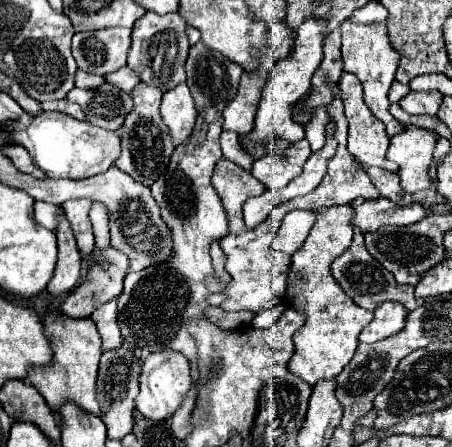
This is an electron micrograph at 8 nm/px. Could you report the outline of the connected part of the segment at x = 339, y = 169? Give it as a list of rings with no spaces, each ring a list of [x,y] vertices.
[[[333,83],[333,95],[335,99],[327,105],[327,113],[331,117],[331,121],[335,123],[335,131],[333,131],[333,137],[337,139],[337,153],[329,159],[329,165],[327,165],[327,175],[323,177],[321,185],[311,191],[309,195],[305,197],[295,197],[291,201],[285,201],[281,205],[277,205],[273,211],[271,211],[271,217],[273,219],[283,219],[283,215],[287,211],[293,211],[293,209],[305,209],[305,211],[311,211],[311,209],[317,209],[317,207],[331,207],[331,205],[349,205],[353,199],[357,197],[363,197],[363,199],[379,199],[381,193],[377,191],[377,187],[371,183],[369,175],[363,171],[363,167],[359,167],[359,163],[355,161],[355,157],[347,151],[347,119],[343,115],[343,103],[341,103],[341,97],[339,97],[339,85]]]

